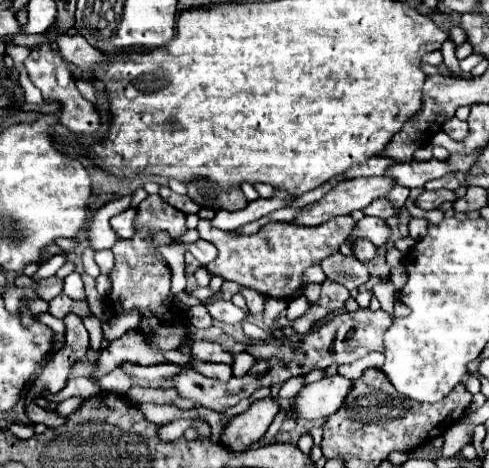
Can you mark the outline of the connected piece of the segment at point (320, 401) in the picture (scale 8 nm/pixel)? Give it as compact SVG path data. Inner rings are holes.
M340 374L326 376L314 384L306 384L296 394L296 400L288 418L316 420L316 418L332 416L342 408L348 392L352 390L352 384L354 380L344 378Z

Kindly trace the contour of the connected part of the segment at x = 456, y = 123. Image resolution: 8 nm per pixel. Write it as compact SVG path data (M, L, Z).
M450 118L442 124L442 130L452 138L452 140L464 140L468 136L468 124L458 120L458 118Z

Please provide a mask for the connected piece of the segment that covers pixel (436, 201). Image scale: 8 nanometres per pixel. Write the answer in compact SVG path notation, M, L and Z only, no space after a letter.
M436 190L436 192L422 192L418 198L416 198L416 206L420 206L422 210L434 210L438 208L442 202L454 202L458 196L454 190Z

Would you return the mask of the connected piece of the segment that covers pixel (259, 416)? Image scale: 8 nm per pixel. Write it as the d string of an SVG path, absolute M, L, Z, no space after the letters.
M262 398L252 402L252 406L238 416L228 420L228 426L222 432L222 444L230 450L244 450L254 446L272 424L274 416L280 412L280 404L276 398Z

